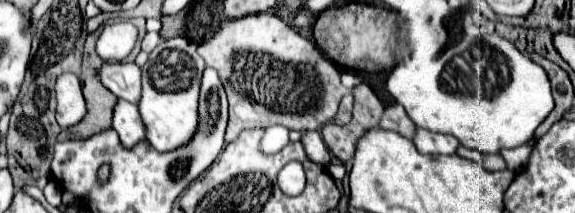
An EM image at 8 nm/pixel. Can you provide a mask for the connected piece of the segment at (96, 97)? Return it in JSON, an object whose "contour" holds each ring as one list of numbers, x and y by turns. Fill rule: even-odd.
{"contour":[[103,26,99,27,96,32,88,34,84,45,84,60,82,60,82,92,88,104,88,116,76,128,62,130,58,140,86,140,94,134,100,134,104,130,112,128,112,112,118,102,116,96,100,82,100,68,104,62,96,56,96,40,102,33]]}

